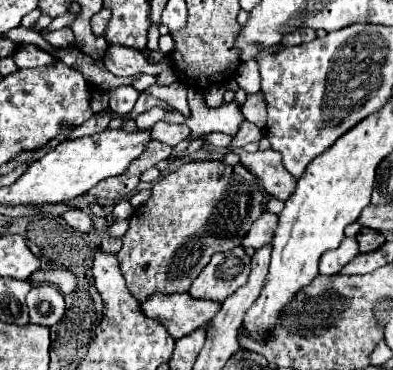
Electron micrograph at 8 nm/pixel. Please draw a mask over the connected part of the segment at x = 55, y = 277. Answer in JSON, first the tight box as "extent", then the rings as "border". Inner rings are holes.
{"extent":[31,270,77,294],"border":[[[55,270],[55,272],[35,272],[31,276],[33,282],[51,282],[55,284],[63,294],[71,294],[77,288],[77,278],[69,270]]]}

